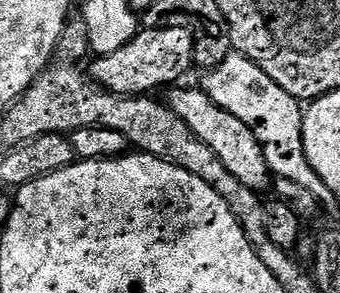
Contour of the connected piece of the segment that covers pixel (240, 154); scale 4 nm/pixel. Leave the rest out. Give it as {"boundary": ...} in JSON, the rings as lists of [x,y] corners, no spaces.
{"boundary":[[[173,86],[167,92],[169,95],[166,96],[166,102],[174,114],[182,117],[182,121],[186,121],[190,129],[194,129],[198,138],[206,141],[206,145],[210,145],[210,149],[218,153],[218,161],[222,161],[222,165],[226,165],[226,169],[230,169],[230,173],[234,173],[234,177],[242,181],[242,185],[261,193],[267,192],[267,187],[269,190],[273,186],[274,174],[263,155],[262,145],[251,131],[250,126],[240,121],[233,113],[220,108],[199,86],[184,86]]]}

